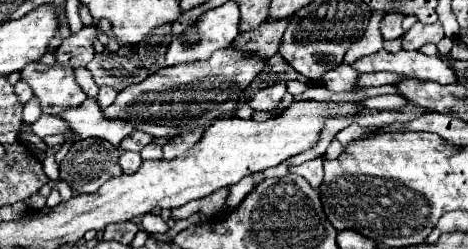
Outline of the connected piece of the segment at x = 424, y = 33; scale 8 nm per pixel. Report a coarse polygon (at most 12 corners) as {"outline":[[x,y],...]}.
{"outline":[[415,23],[405,31],[401,47],[417,51],[443,39],[441,23]]}

